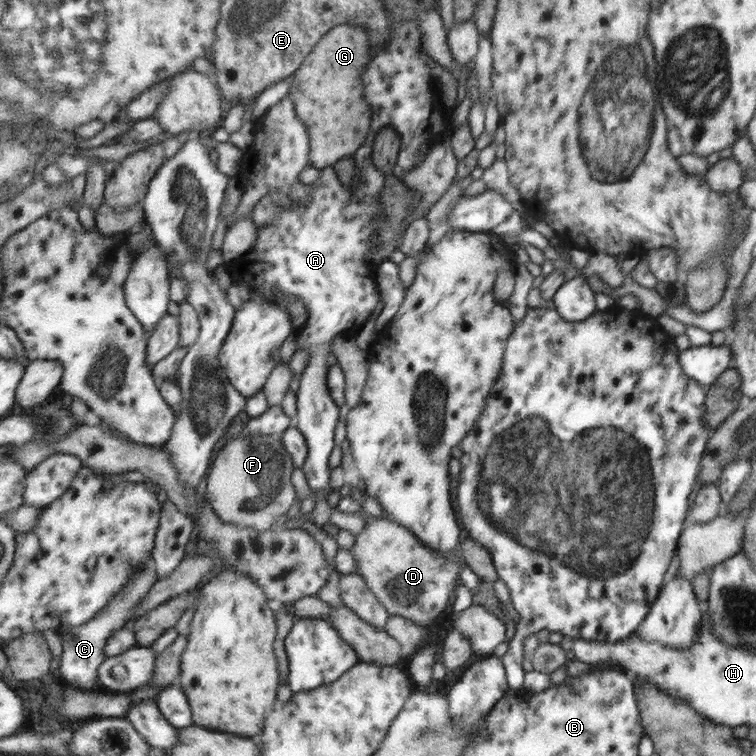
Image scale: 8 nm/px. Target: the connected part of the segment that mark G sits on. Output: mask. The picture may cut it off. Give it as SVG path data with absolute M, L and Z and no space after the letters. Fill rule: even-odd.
M339 23L322 36L318 46L293 75L290 95L303 124L310 132L311 165L318 169L339 164L341 158L353 156L363 144L363 132L369 126L369 108L361 98L359 72L374 58L367 28ZM353 86L353 88L345 88ZM363 128L363 130L361 130Z

